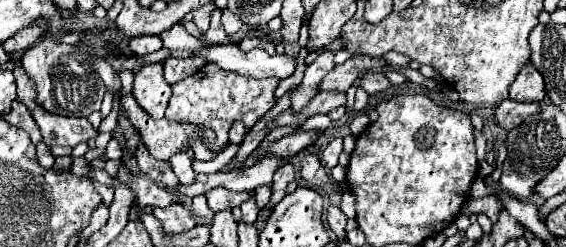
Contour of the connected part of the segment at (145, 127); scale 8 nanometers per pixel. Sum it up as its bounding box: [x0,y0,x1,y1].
[120,93,202,161]

